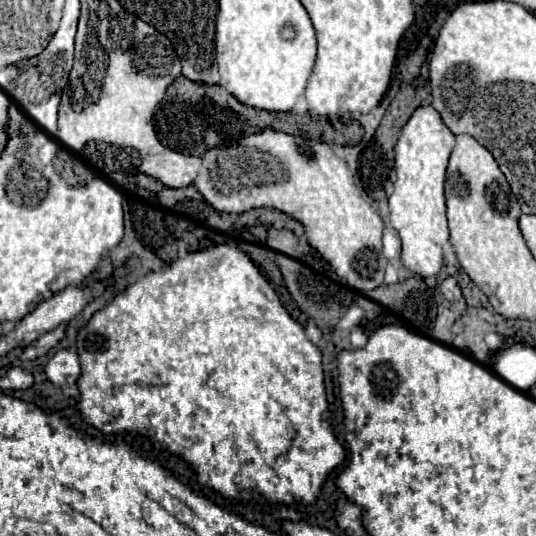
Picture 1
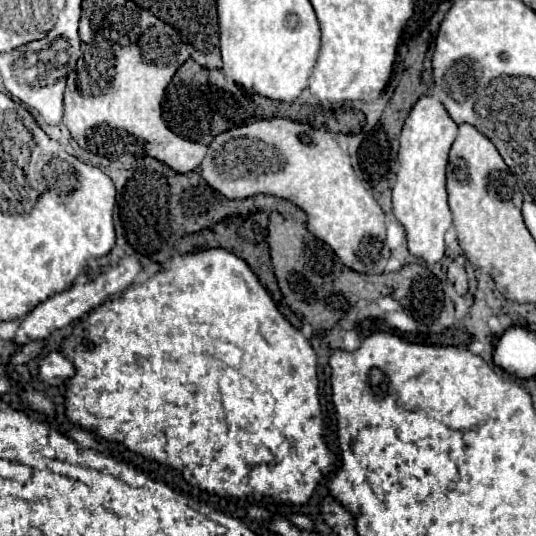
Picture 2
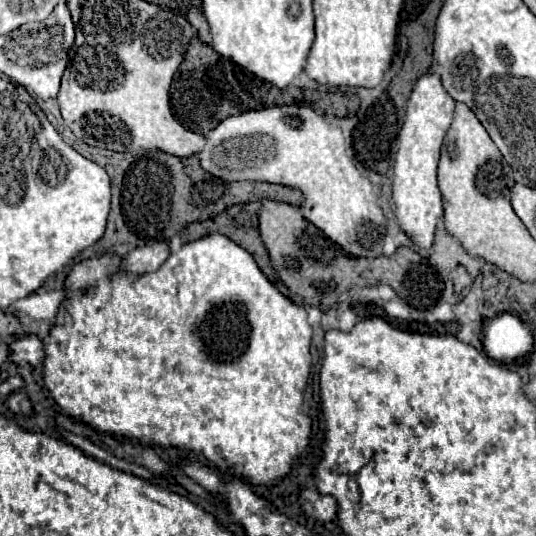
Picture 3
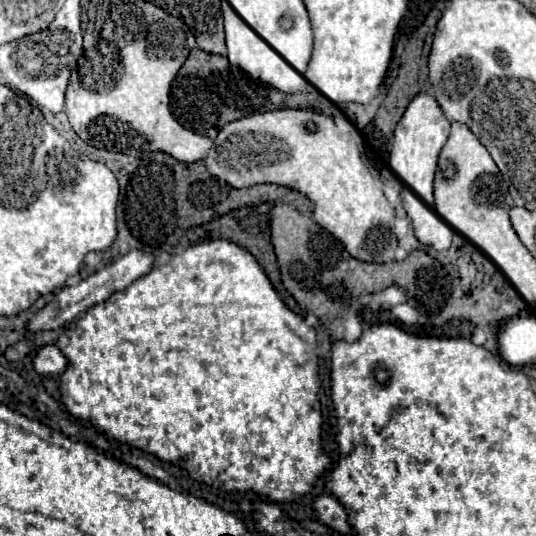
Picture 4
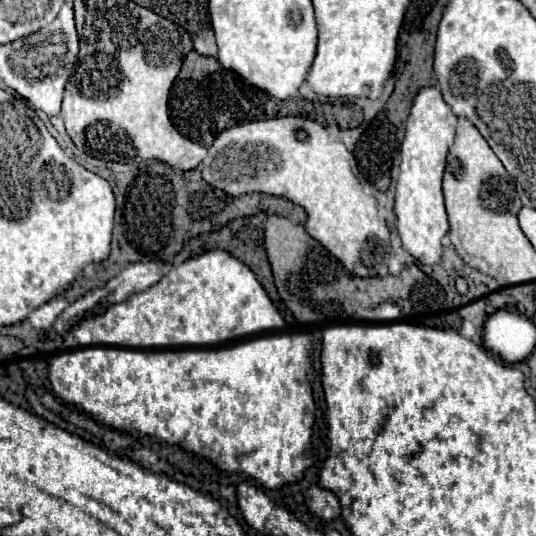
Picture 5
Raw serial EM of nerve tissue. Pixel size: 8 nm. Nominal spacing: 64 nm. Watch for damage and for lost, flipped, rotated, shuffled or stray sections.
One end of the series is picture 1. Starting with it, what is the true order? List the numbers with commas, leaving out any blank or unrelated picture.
1, 2, 4, 5, 3

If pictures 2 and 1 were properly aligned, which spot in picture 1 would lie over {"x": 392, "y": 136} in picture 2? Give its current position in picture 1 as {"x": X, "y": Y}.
{"x": 388, "y": 142}

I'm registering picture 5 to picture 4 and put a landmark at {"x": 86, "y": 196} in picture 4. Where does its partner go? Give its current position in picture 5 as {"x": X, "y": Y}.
{"x": 84, "y": 211}

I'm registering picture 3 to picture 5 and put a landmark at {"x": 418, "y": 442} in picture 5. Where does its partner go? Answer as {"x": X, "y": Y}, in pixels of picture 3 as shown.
{"x": 420, "y": 452}

